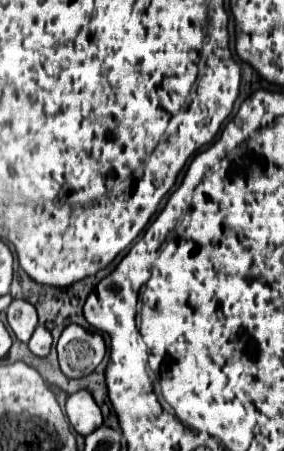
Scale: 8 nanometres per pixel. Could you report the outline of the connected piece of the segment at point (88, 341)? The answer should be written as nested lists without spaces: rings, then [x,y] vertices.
[[[69,324],[57,342],[57,352],[65,376],[83,378],[101,364],[105,340],[101,334],[87,332],[79,324]]]

